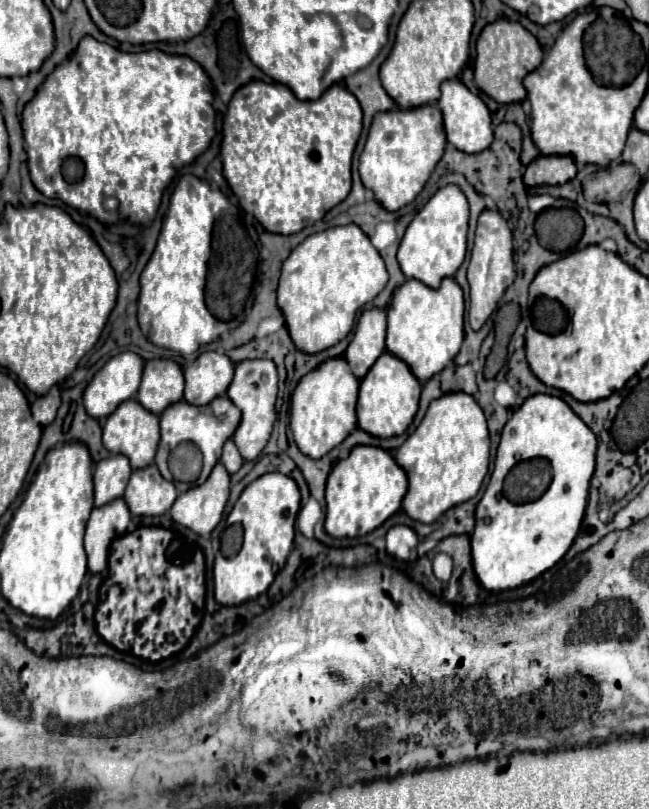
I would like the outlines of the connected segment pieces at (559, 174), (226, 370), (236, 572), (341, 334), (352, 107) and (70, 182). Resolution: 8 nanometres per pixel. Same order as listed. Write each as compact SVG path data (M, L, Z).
M538 156L526 166L526 186L558 186L576 176L576 164L570 156Z
M202 352L194 364L184 370L184 400L192 406L206 406L214 398L226 394L232 374L234 364L226 354Z
M280 472L264 474L246 486L228 514L228 526L240 526L240 530L244 530L244 538L240 538L240 550L236 550L232 558L224 558L224 554L218 552L213 565L214 598L219 605L238 606L258 598L268 590L290 554L298 508L298 486L292 478Z
M356 224L308 236L284 260L276 300L296 350L316 354L344 340L354 326L356 312L372 302L386 282L388 272L382 256Z
M250 82L248 86L242 86L240 90L236 90L236 94L232 96L230 104L228 104L228 112L224 116L224 138L222 138L222 146L220 146L220 156L222 156L222 166L224 166L224 178L230 184L234 196L238 198L240 206L250 212L268 232L272 234L282 234L282 236L290 236L300 232L302 228L306 228L308 224L314 224L316 220L322 220L324 214L328 210L332 210L336 204L340 204L348 192L350 192L350 164L352 164L352 154L358 142L362 130L362 110L360 104L356 102L356 98L352 98L352 94L348 94L348 90L344 90L340 84L330 86L318 100L298 100L292 90L284 84L266 84L266 82Z
M82 38L80 46L76 50L76 54L72 54L72 58L68 58L68 62L60 64L40 86L40 90L36 92L36 96L32 98L32 102L28 102L28 106L22 112L22 128L24 128L24 142L26 142L26 154L28 154L28 170L30 170L30 178L34 182L34 186L48 198L60 198L64 204L68 204L70 208L90 214L96 220L110 224L110 212L102 208L102 200L108 196L114 196L120 200L120 214L134 224L140 226L150 226L158 206L160 206L160 198L164 188L170 184L170 180L174 178L174 174L182 168L192 164L212 142L212 138L216 136L214 130L214 118L216 112L212 108L214 102L214 86L212 80L208 78L208 74L204 72L204 68L198 62L192 62L192 58L188 56L170 56L164 54L160 50L148 50L148 52L138 52L138 54L128 54L128 52L120 52L104 42L98 42L94 38Z

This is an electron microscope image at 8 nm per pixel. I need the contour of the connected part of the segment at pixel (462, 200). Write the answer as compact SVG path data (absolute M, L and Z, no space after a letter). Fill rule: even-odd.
M458 186L438 190L428 204L414 216L398 248L398 264L406 278L420 280L428 288L438 288L442 278L452 278L466 256L468 200Z

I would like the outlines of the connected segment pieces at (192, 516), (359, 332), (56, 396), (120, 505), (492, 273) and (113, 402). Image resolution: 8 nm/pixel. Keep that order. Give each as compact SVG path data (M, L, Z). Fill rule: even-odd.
M218 462L210 478L196 488L180 494L170 510L172 520L200 536L208 536L222 520L230 496L230 474Z
M366 310L356 326L354 338L344 352L344 360L350 364L356 378L364 378L372 368L376 358L384 354L384 336L386 336L386 312L384 310Z
M54 386L46 396L36 398L36 402L32 404L32 416L40 426L48 426L56 418L58 406L60 406L60 390Z
M118 498L108 506L100 506L92 510L92 516L86 524L86 556L88 570L92 574L100 574L108 566L108 550L110 544L124 536L130 526L130 510L124 506L124 500Z
M484 210L478 218L474 248L472 248L470 264L468 264L468 284L470 284L468 316L470 316L472 330L480 330L484 326L484 322L496 310L500 298L504 296L506 288L514 282L514 278L516 278L516 270L514 270L514 260L512 260L512 232L506 220L498 212Z
M122 352L106 362L84 390L84 408L96 418L108 418L120 402L130 400L140 386L144 360L134 352Z

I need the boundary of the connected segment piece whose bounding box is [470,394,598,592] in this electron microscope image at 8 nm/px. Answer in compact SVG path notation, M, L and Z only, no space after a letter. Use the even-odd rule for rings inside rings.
M534 394L512 414L500 434L494 472L476 506L476 526L470 534L472 568L484 590L504 592L518 588L536 580L564 558L584 518L590 480L596 468L596 448L598 442L592 430L556 396ZM524 458L548 458L554 474L552 486L540 502L532 502L532 506L512 506L512 502L504 502L500 482L504 482L504 474L512 470L514 462L522 462Z

